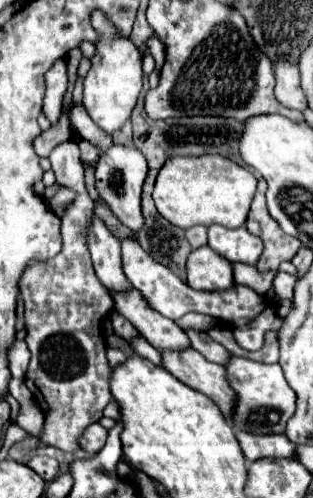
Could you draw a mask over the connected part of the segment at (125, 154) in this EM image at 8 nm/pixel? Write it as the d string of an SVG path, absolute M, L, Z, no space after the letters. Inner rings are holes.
M112 145L96 165L96 189L100 197L108 203L108 207L120 219L120 223L134 233L140 231L140 225L144 225L140 195L142 195L142 183L144 183L146 171L148 171L148 165L144 155L138 149L130 149L124 145Z

